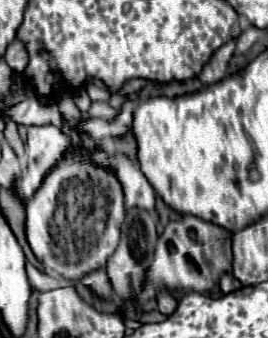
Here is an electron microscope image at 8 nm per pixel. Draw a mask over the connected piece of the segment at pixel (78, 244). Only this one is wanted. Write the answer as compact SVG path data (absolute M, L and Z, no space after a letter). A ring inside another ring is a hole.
M86 152L66 156L50 176L42 182L38 192L26 204L26 240L34 256L68 280L80 280L92 270L106 266L108 256L116 250L120 240L120 224L124 220L124 198L116 176L108 170L96 168L88 162ZM50 218L60 224L58 236L50 232Z

